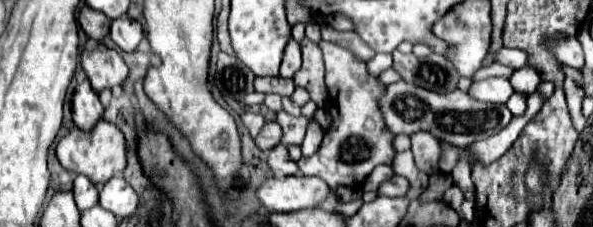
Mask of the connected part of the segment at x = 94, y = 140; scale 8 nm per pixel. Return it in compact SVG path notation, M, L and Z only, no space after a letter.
M99 120L91 132L73 128L67 136L63 136L57 144L57 158L61 166L75 174L85 174L93 184L105 184L111 176L119 174L127 166L127 146L121 130L105 120Z

